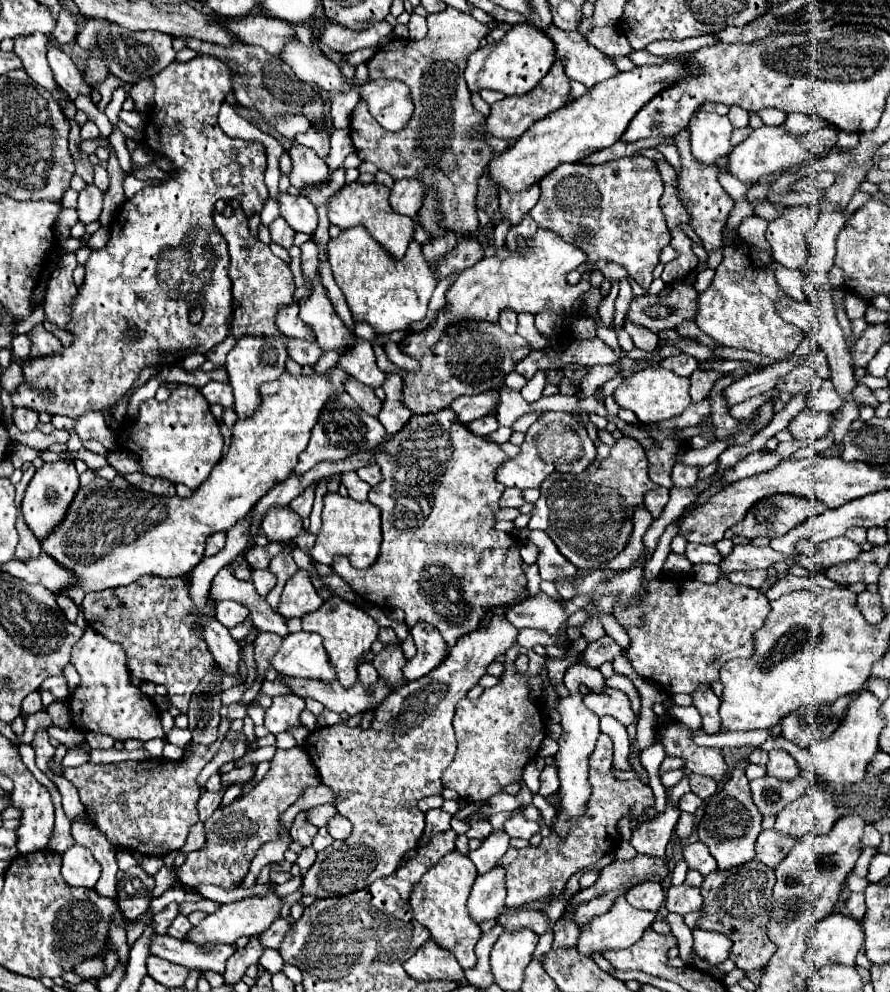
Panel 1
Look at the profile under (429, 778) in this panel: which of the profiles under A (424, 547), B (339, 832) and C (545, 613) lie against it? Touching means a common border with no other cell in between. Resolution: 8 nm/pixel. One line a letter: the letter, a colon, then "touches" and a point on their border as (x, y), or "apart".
A: touches (461, 637)
B: touches (351, 827)
C: touches (508, 620)

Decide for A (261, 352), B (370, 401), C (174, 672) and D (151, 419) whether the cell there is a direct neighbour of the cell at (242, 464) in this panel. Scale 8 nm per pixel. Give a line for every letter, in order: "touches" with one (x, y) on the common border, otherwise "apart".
A: touches (261, 397)
B: touches (343, 383)
C: touches (121, 586)
D: touches (208, 475)

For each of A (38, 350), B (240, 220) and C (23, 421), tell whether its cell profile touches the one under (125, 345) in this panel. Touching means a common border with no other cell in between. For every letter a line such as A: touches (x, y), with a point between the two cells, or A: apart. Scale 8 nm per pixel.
A: touches (47, 356)
B: touches (228, 256)
C: touches (27, 406)

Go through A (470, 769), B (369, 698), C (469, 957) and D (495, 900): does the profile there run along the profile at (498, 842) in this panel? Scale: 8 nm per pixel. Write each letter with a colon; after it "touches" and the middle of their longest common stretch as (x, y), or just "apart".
A: apart
B: apart
C: touches (473, 863)
D: touches (488, 869)

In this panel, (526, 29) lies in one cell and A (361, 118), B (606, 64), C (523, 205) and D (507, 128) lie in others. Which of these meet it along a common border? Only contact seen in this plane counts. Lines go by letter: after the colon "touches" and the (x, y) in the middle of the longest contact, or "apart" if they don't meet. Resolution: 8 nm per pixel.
A: touches (464, 71)
B: touches (552, 42)
C: apart
D: touches (536, 83)

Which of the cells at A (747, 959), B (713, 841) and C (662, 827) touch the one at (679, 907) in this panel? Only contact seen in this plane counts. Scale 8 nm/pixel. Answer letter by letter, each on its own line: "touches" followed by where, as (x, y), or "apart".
A: touches (702, 898)
B: apart
C: apart

